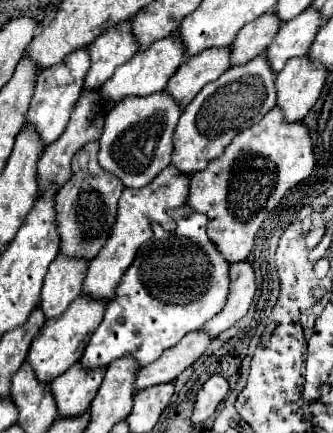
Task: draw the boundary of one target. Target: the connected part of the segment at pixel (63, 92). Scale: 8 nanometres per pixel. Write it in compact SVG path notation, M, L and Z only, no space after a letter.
M76 50L74 54L68 54L68 58L64 58L64 62L44 70L38 80L36 80L36 88L26 112L26 122L24 128L34 128L36 134L40 136L40 140L44 142L44 146L56 142L62 132L66 130L66 124L70 120L70 114L82 94L82 82L84 76L90 68L90 58L86 54L86 50Z

